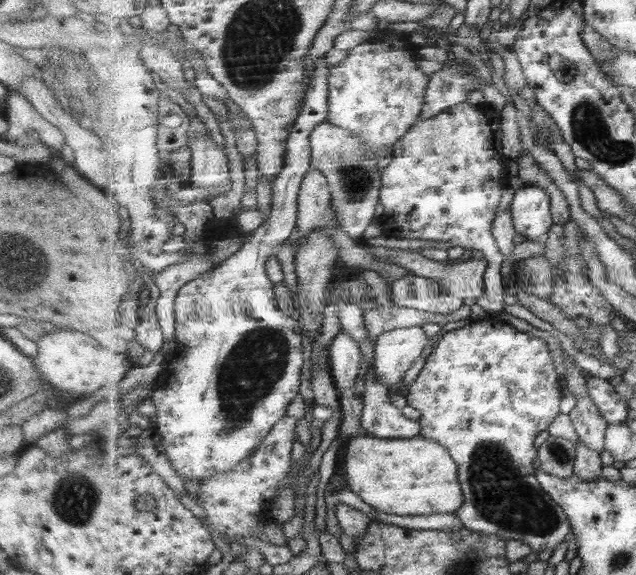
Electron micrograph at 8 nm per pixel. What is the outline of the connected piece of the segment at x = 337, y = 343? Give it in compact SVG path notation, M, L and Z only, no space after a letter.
M342 330L330 344L330 362L332 374L339 390L356 389L356 380L363 362L362 348L359 342Z

